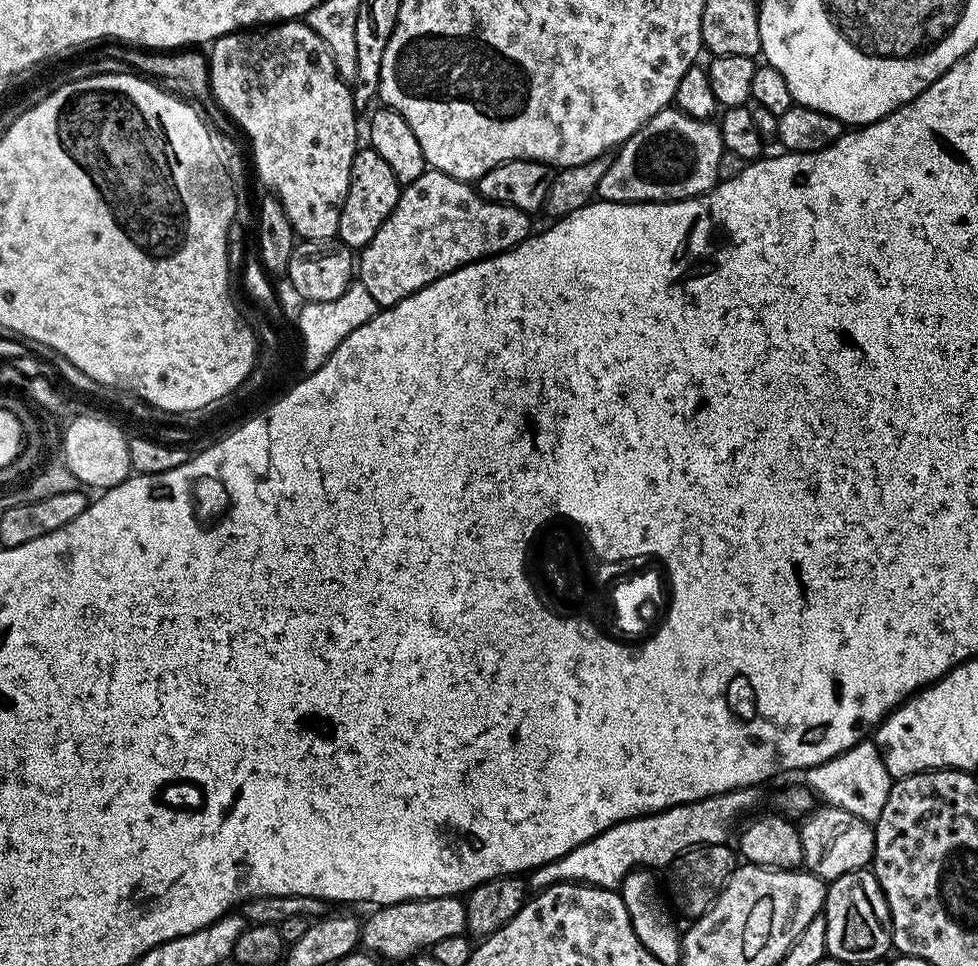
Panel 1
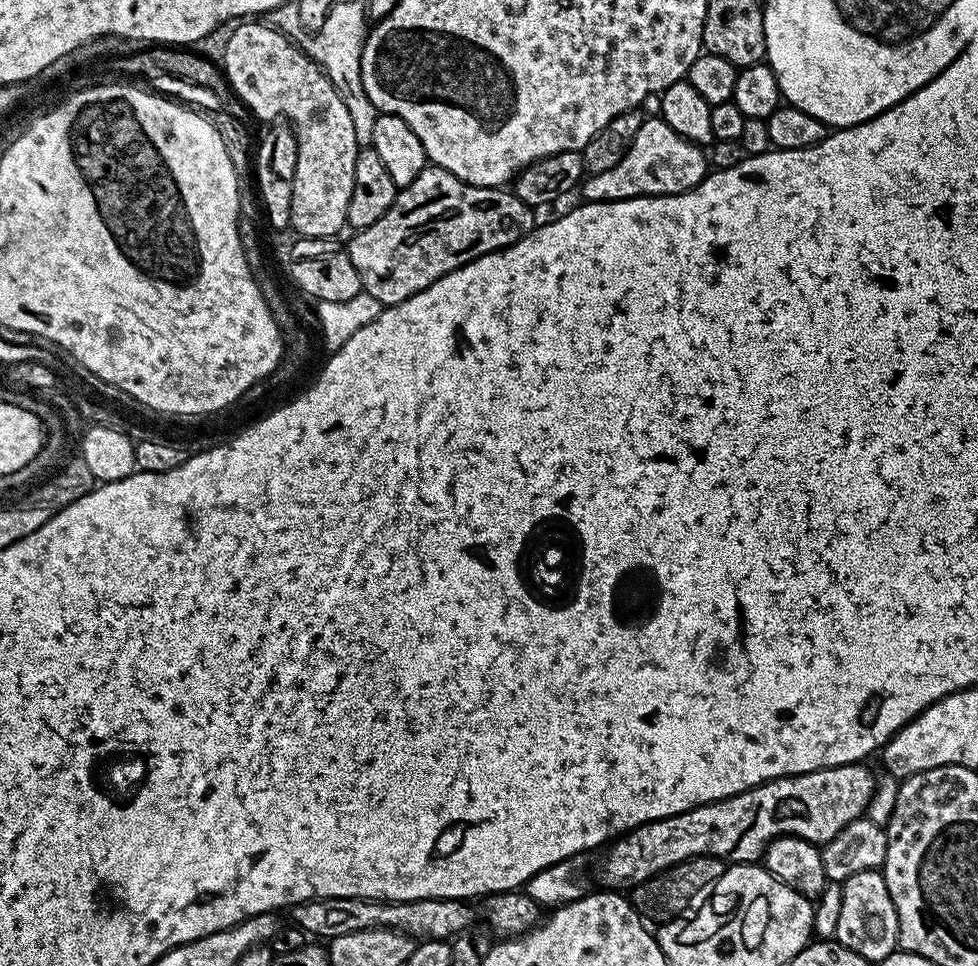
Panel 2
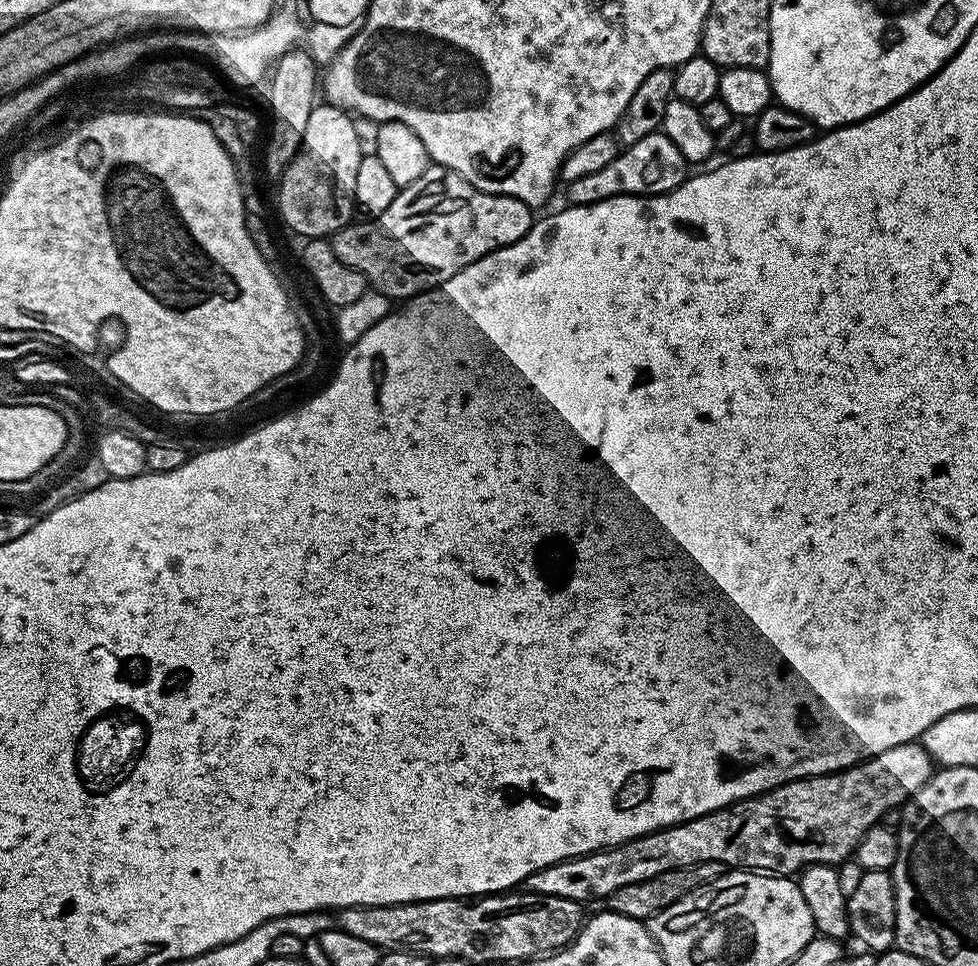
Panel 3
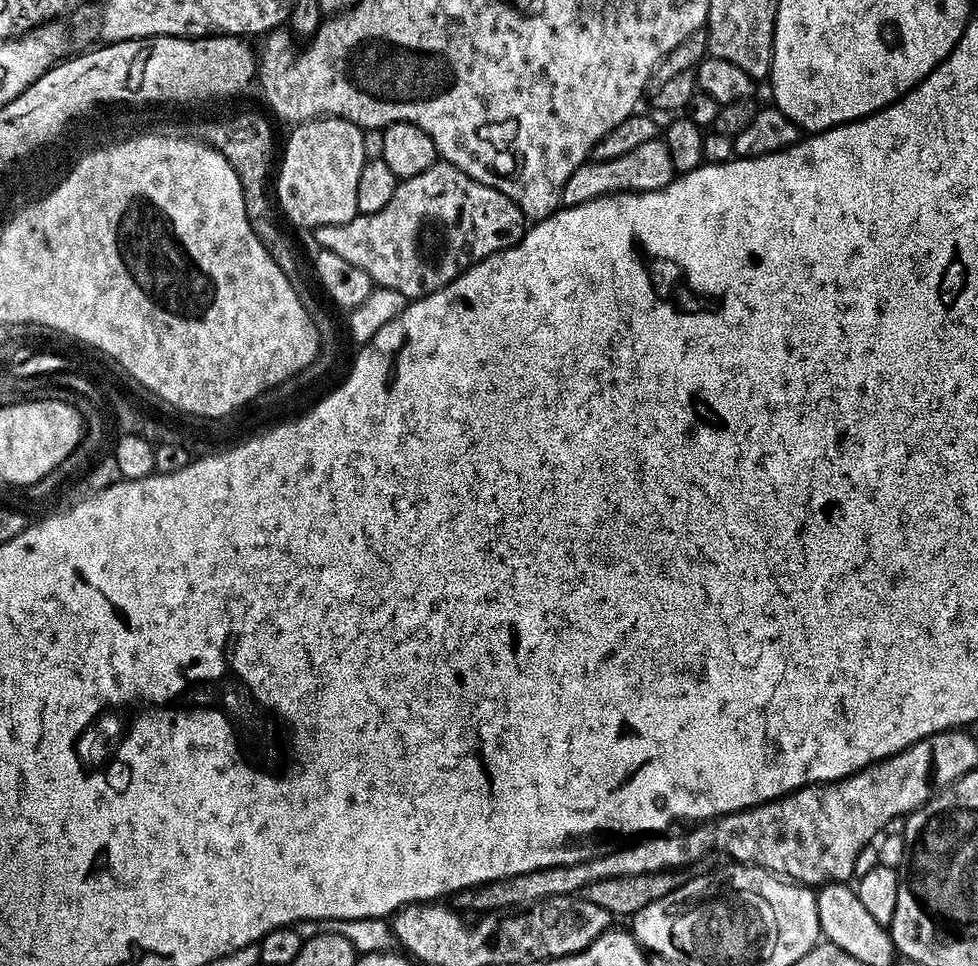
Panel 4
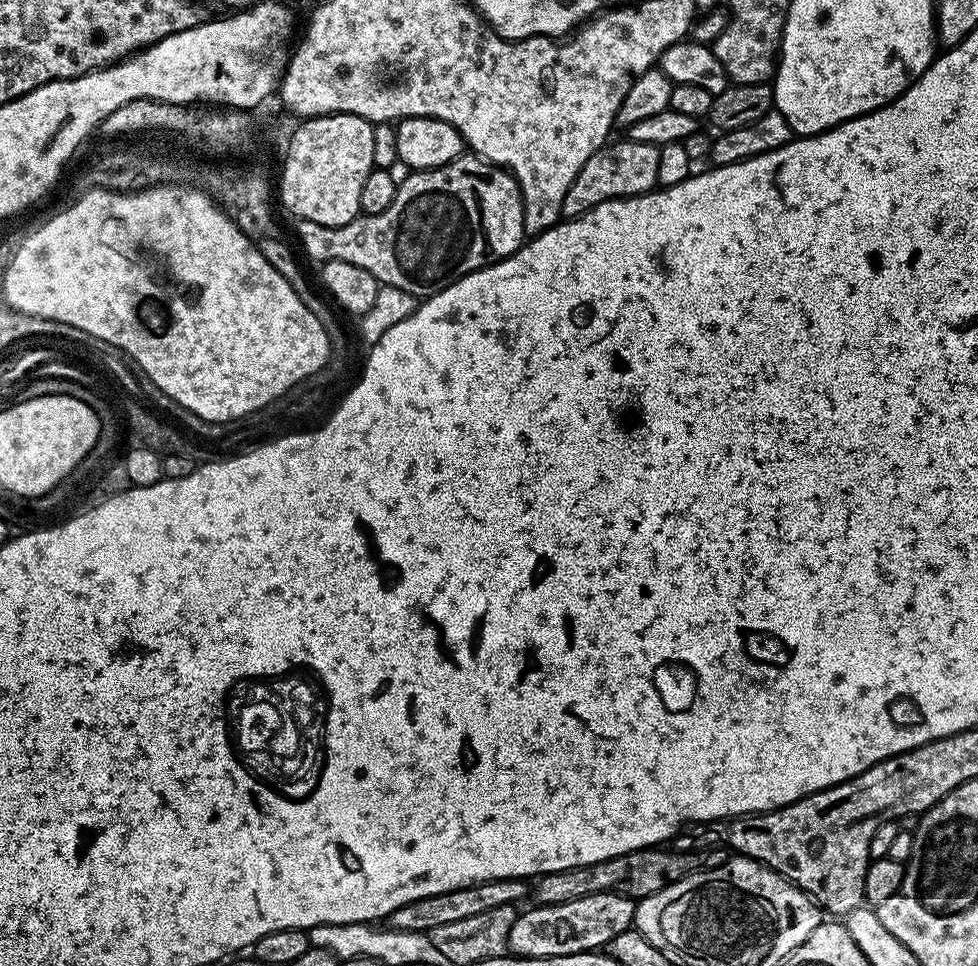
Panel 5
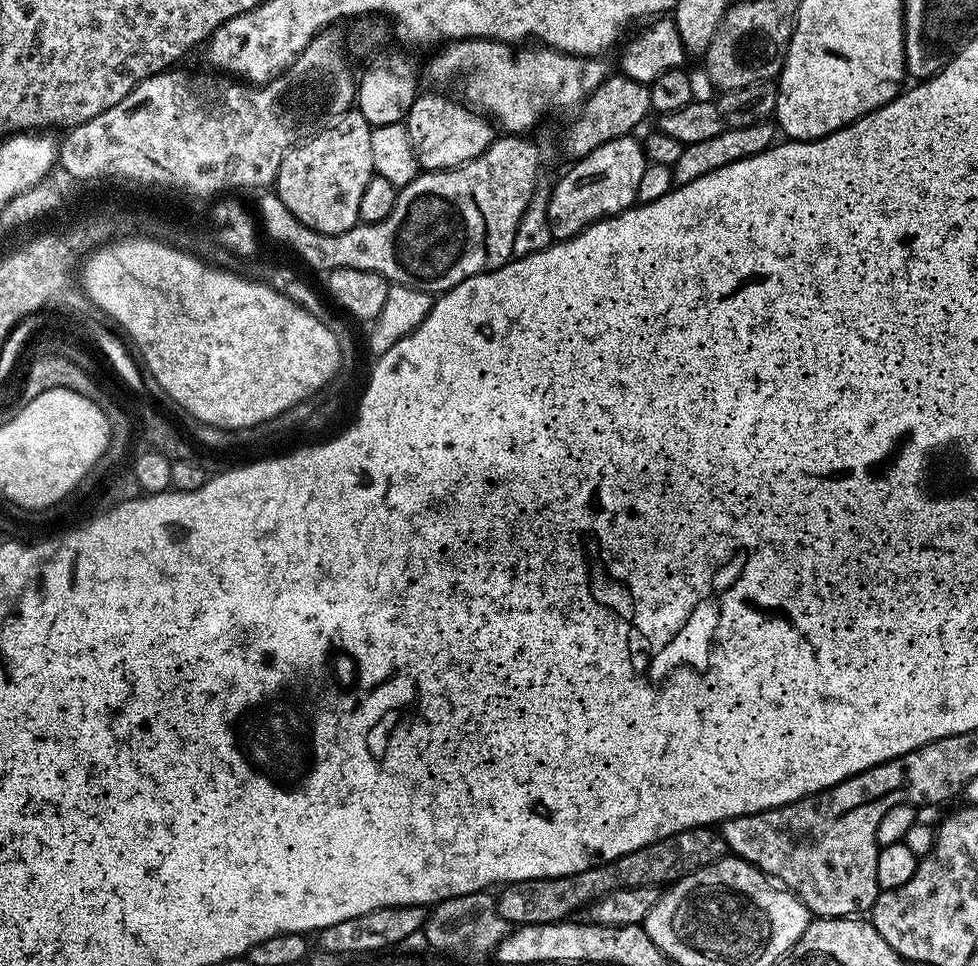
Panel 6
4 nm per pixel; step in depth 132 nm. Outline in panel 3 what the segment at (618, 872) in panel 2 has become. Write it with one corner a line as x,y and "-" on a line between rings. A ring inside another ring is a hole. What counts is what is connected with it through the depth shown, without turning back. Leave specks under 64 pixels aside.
913,742
910,744
903,744
902,746
894,746
882,754
872,756
868,760
861,760
859,764
854,764
850,768
845,768
843,772
830,772
826,776
806,776
803,780
792,780
789,784
779,784
776,788
771,788
768,792
762,792
759,796
750,797
749,800
738,800
735,804
730,804
726,808
719,808
705,816
695,816
692,820
682,821
681,824
671,824
670,827
662,828
659,832
651,832
645,836
627,840
624,844
614,845
613,848
602,848
598,852
587,852
584,856
575,856
569,860
554,862
550,866
534,870
534,874
530,874
526,877
522,888
523,891
533,892
534,894
546,894
547,896
553,896
554,898
570,898
571,900
589,902
588,900
603,901
611,892
619,890
621,886
630,886
630,882
642,882
646,878
654,878
654,874
662,874
666,870
674,870
675,868
689,868
691,864
701,864
702,862
722,862
732,870
759,870
765,874
775,874
777,876
787,877
799,873
810,864
830,864
839,866
855,853
856,848
860,844
860,839
866,835
869,828
877,827
887,812
891,812
903,806
904,803
908,801
908,799
910,799
910,797
912,797
912,795
914,795
929,778
931,778
933,771
933,761
919,743

